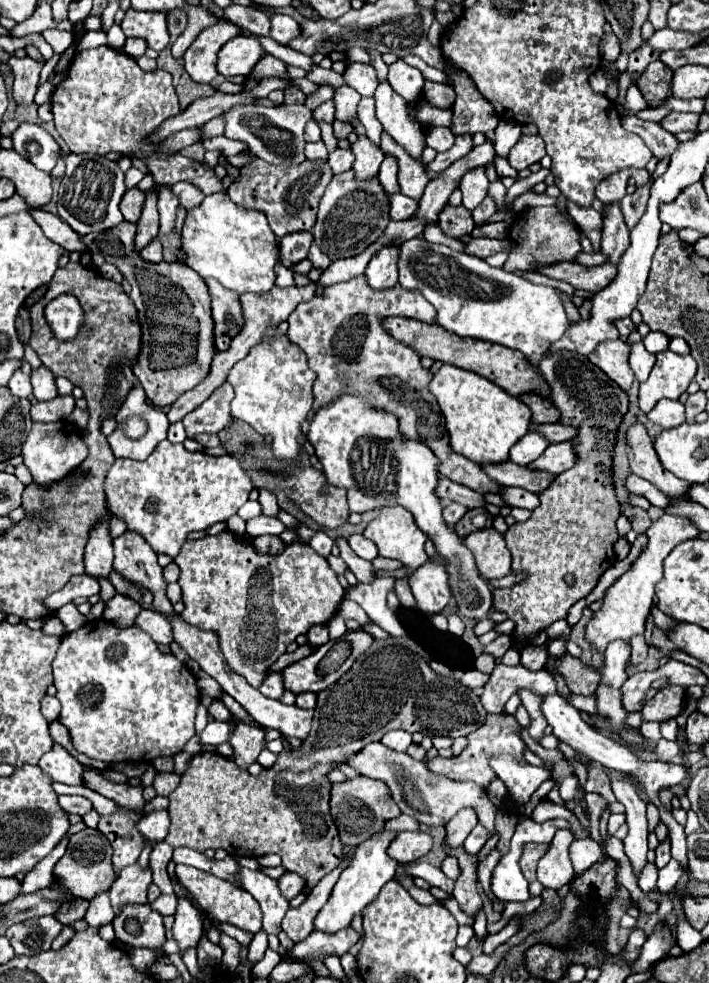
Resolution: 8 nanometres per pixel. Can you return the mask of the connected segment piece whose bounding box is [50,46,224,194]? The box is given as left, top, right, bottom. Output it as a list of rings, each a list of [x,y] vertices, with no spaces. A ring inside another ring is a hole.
[[[108,46],[88,48],[74,56],[66,78],[52,92],[50,106],[56,130],[74,154],[120,152],[146,164],[156,184],[172,186],[186,180],[198,186],[204,194],[224,190],[222,180],[206,162],[182,158],[182,154],[156,158],[154,154],[158,150],[158,144],[144,142],[144,138],[150,138],[164,120],[180,114],[172,76],[166,70],[156,68],[154,72],[144,72],[128,54],[122,54]]]

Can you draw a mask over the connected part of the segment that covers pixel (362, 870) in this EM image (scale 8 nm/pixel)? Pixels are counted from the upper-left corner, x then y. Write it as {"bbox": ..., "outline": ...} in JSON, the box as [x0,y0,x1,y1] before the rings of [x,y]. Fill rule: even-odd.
{"bbox":[316,830,398,932],"outline":[[[380,830],[378,834],[372,834],[368,840],[364,840],[362,844],[358,844],[354,848],[354,856],[348,864],[348,868],[340,874],[340,880],[336,882],[324,910],[320,910],[320,914],[316,916],[316,930],[324,930],[324,932],[336,932],[342,928],[348,928],[352,918],[360,914],[360,910],[372,902],[372,898],[376,898],[376,894],[382,890],[382,886],[386,882],[390,882],[396,874],[398,862],[394,858],[388,856],[388,844],[396,838],[396,832],[390,830]]]}

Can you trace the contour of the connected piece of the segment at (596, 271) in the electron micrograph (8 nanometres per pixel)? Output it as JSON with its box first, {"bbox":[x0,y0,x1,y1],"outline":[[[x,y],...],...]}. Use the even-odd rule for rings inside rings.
{"bbox":[540,262,616,292],"outline":[[[562,262],[560,266],[548,266],[548,270],[540,270],[540,272],[550,278],[564,280],[578,290],[600,292],[604,286],[608,286],[616,278],[616,264],[606,262],[600,266],[588,268],[578,262]]]}

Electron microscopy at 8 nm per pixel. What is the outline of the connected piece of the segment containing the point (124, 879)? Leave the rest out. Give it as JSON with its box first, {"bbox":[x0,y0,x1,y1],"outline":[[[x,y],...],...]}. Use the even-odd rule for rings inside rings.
{"bbox":[108,862,152,914],"outline":[[[138,862],[126,866],[112,890],[108,892],[110,900],[112,900],[112,906],[114,906],[114,912],[118,914],[120,912],[120,906],[122,904],[146,904],[146,892],[148,892],[148,886],[152,884],[152,868],[142,868]]]}

